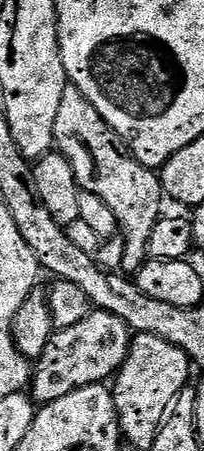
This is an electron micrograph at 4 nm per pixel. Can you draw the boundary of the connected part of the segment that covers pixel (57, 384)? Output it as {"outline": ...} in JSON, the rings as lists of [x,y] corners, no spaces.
{"outline":[[[90,310],[79,325],[71,325],[71,329],[54,330],[47,341],[47,349],[35,360],[33,378],[31,380],[31,398],[34,404],[44,405],[51,401],[59,401],[59,397],[67,397],[67,393],[75,393],[75,389],[83,389],[92,383],[105,383],[118,370],[117,346],[121,339],[117,336],[119,321],[106,311]]]}

